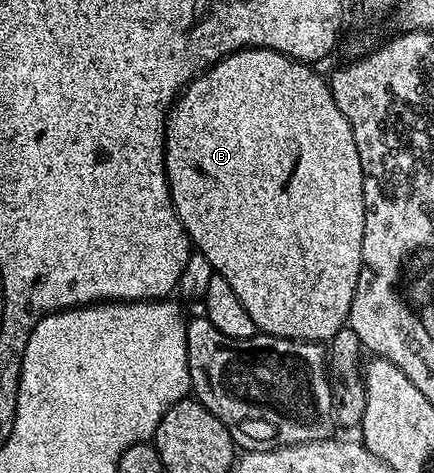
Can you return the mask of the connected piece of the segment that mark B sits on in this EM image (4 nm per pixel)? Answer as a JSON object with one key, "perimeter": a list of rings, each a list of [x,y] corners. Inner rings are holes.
{"perimeter":[[[244,47],[240,51],[234,51],[231,55],[225,55],[210,70],[204,71],[190,80],[189,85],[182,91],[182,94],[175,99],[174,106],[170,108],[170,114],[166,121],[166,184],[170,187],[170,196],[174,202],[176,213],[186,230],[186,236],[190,238],[190,242],[196,248],[197,254],[199,251],[210,262],[211,268],[209,270],[213,274],[224,277],[224,281],[228,281],[228,285],[232,285],[236,297],[240,297],[240,305],[244,305],[244,309],[248,309],[248,317],[252,317],[252,321],[257,325],[259,332],[264,335],[275,335],[281,339],[300,339],[307,343],[326,345],[329,344],[340,328],[347,326],[350,318],[352,297],[356,293],[356,281],[360,277],[360,269],[362,268],[366,206],[364,205],[364,181],[362,180],[360,153],[356,149],[356,141],[352,137],[352,125],[348,125],[348,117],[344,117],[344,113],[340,113],[340,105],[336,105],[336,101],[332,97],[329,82],[325,78],[321,79],[314,70],[315,68],[311,64],[303,63],[301,59],[288,57],[279,51],[264,49],[263,47]]]}

